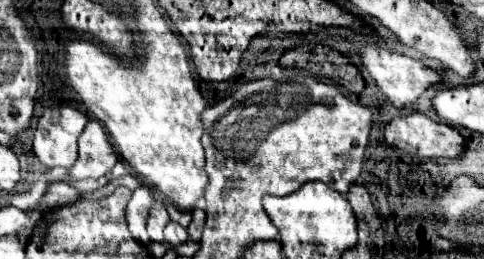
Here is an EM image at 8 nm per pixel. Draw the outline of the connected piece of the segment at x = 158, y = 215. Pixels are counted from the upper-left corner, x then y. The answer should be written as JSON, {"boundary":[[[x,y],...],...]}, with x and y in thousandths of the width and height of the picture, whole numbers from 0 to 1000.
{"boundary":[[[331,780],[331,788],[314,788],[310,803],[310,834],[306,834],[306,903],[310,903],[310,927],[314,934],[339,934],[339,873],[351,857],[351,834],[347,834],[347,811],[343,811],[343,788]]]}

